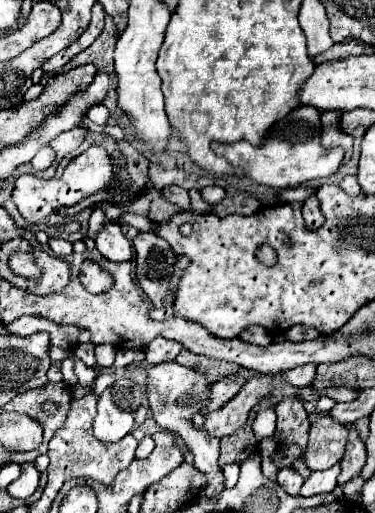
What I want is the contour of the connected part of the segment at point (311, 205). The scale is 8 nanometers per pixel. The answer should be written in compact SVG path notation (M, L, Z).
M309 197L305 203L303 203L303 219L305 219L305 225L307 229L319 229L323 223L325 223L325 217L319 209L319 201L317 197Z

